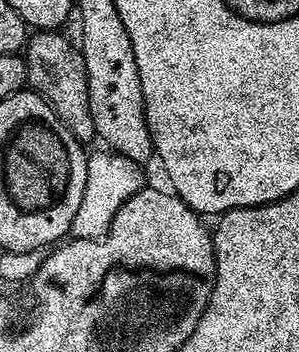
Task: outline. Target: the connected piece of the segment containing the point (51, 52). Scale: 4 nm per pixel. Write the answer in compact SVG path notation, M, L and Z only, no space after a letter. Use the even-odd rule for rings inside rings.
M39 30L29 35L24 47L24 57L29 89L38 94L60 116L60 120L76 136L78 141L86 144L95 137L92 120L92 108L89 107L89 78L86 75L85 60L81 49L62 35L58 30Z

